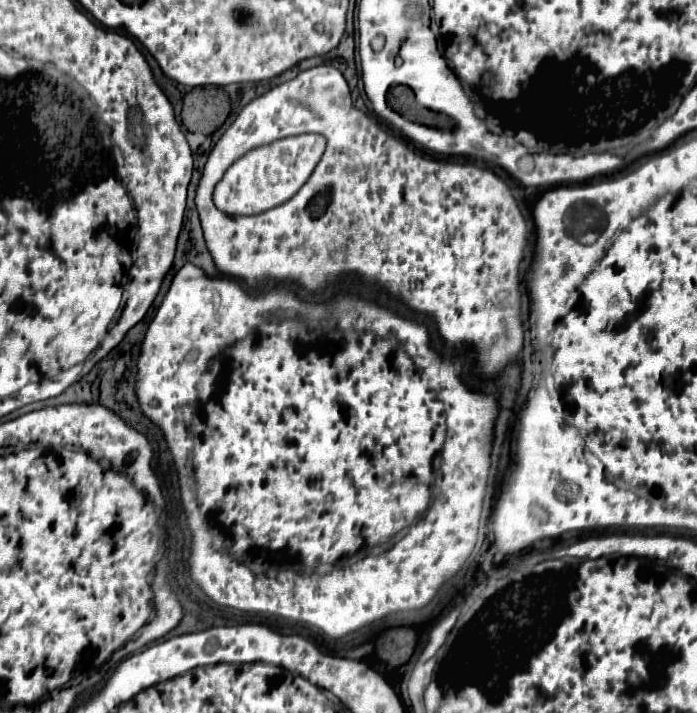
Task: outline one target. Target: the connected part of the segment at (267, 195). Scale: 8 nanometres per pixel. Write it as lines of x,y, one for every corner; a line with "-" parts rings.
303,134
295,138
283,138
271,146
261,146
239,158
227,172
225,178
215,186
215,206
228,215
249,216
265,212
269,208
287,202
307,182
313,168
317,166
325,150
325,138
315,134

